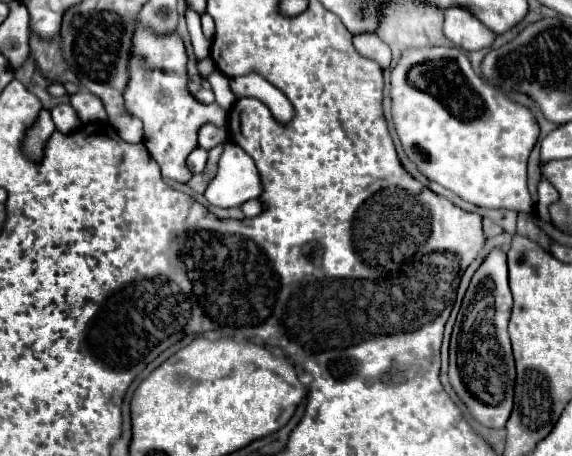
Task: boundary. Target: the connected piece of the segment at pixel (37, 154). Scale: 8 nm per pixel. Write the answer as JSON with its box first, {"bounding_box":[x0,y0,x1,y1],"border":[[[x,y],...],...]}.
{"bounding_box":[22,110,56,162],"border":[[[40,110],[36,122],[28,128],[28,132],[24,136],[24,144],[22,144],[24,156],[32,162],[40,162],[44,154],[45,142],[54,130],[56,130],[56,126],[54,126],[54,122],[50,122],[50,112]]]}

